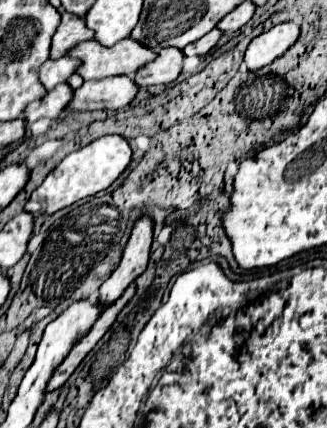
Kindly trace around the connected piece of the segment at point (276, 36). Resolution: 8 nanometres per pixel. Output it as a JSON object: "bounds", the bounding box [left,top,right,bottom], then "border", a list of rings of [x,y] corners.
{"bounds":[245,21,299,71],"border":[[[293,21],[279,23],[271,27],[269,31],[263,31],[257,35],[245,51],[245,63],[249,71],[257,71],[269,63],[273,63],[277,57],[281,57],[299,37],[299,25]]]}

